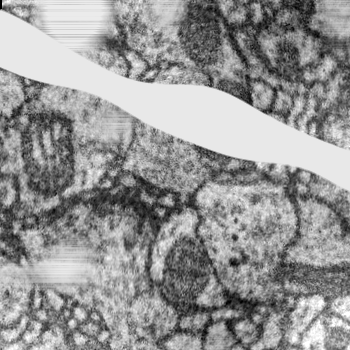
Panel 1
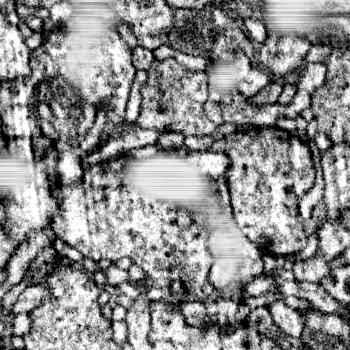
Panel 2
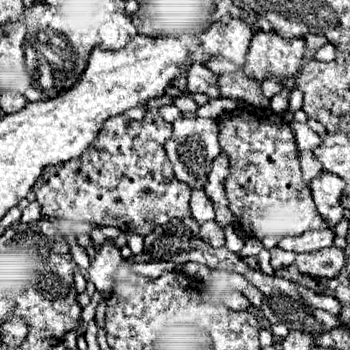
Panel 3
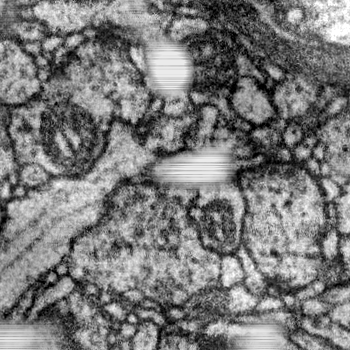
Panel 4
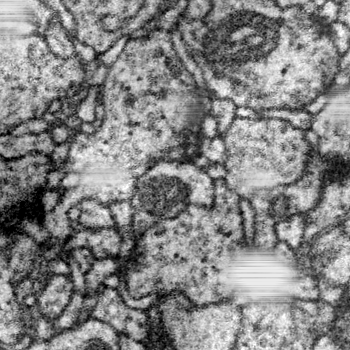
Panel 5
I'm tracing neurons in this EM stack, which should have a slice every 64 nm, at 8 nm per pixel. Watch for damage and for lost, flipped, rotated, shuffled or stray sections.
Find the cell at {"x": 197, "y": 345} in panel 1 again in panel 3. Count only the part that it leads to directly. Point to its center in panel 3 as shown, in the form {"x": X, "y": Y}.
{"x": 210, "y": 233}

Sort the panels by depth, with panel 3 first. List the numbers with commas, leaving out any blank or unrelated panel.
3, 4, 2, 5, 1

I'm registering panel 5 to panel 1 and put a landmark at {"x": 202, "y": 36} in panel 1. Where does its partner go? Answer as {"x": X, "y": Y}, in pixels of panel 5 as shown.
{"x": 337, "y": 166}

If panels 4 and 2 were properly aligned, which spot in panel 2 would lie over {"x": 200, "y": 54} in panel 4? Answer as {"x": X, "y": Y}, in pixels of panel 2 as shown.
{"x": 188, "y": 21}

